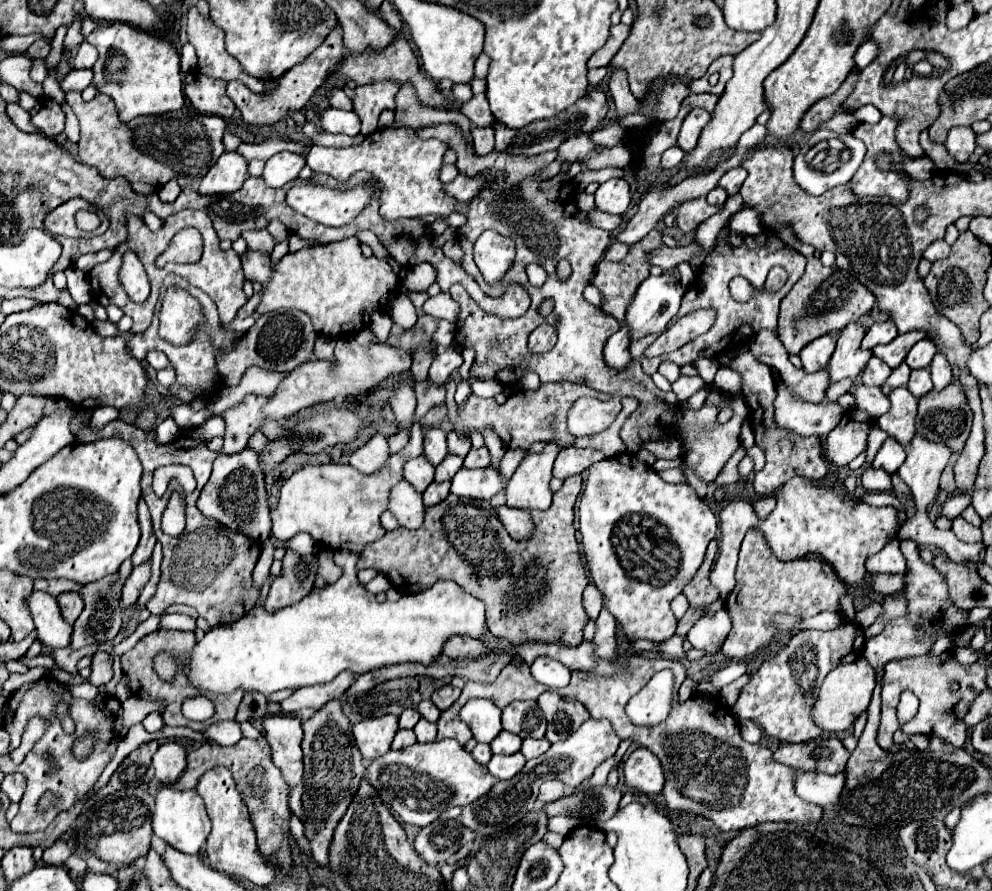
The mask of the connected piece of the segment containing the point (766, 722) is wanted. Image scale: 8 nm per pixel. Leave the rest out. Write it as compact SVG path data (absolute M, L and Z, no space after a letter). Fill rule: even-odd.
M840 622L838 628L820 632L820 630L802 630L792 636L792 640L774 656L764 660L760 670L750 676L748 684L742 688L732 714L736 720L752 720L762 730L784 742L808 742L820 736L820 728L812 724L808 716L812 700L826 678L826 674L836 668L842 658L848 654L862 654L864 648L864 630L852 622Z

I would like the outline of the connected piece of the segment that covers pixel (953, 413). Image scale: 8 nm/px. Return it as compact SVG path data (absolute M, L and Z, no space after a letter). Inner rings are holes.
M950 382L944 390L940 392L928 392L918 400L918 416L916 416L916 434L924 436L930 442L942 442L946 444L952 452L960 454L964 448L964 442L970 434L972 428L972 410L966 402L966 396L960 388L960 384Z

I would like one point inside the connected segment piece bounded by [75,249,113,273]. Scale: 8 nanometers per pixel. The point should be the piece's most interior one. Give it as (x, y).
(86, 262)

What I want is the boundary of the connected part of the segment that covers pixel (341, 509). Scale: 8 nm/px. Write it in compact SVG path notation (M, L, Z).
M416 422L410 430L410 442L400 452L392 454L384 468L370 476L342 464L300 468L284 482L278 508L270 512L272 536L276 540L288 540L298 532L308 532L316 544L322 542L322 546L332 550L350 550L360 554L366 544L386 534L380 526L380 516L388 506L388 492L402 480L404 462L422 454L422 438L422 428Z

